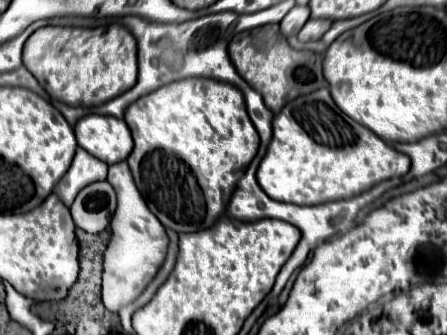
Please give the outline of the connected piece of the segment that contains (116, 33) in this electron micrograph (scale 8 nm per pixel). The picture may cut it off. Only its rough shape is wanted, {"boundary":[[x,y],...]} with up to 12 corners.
{"boundary":[[123,26],[35,30],[23,64],[53,100],[101,106],[137,82]]}

